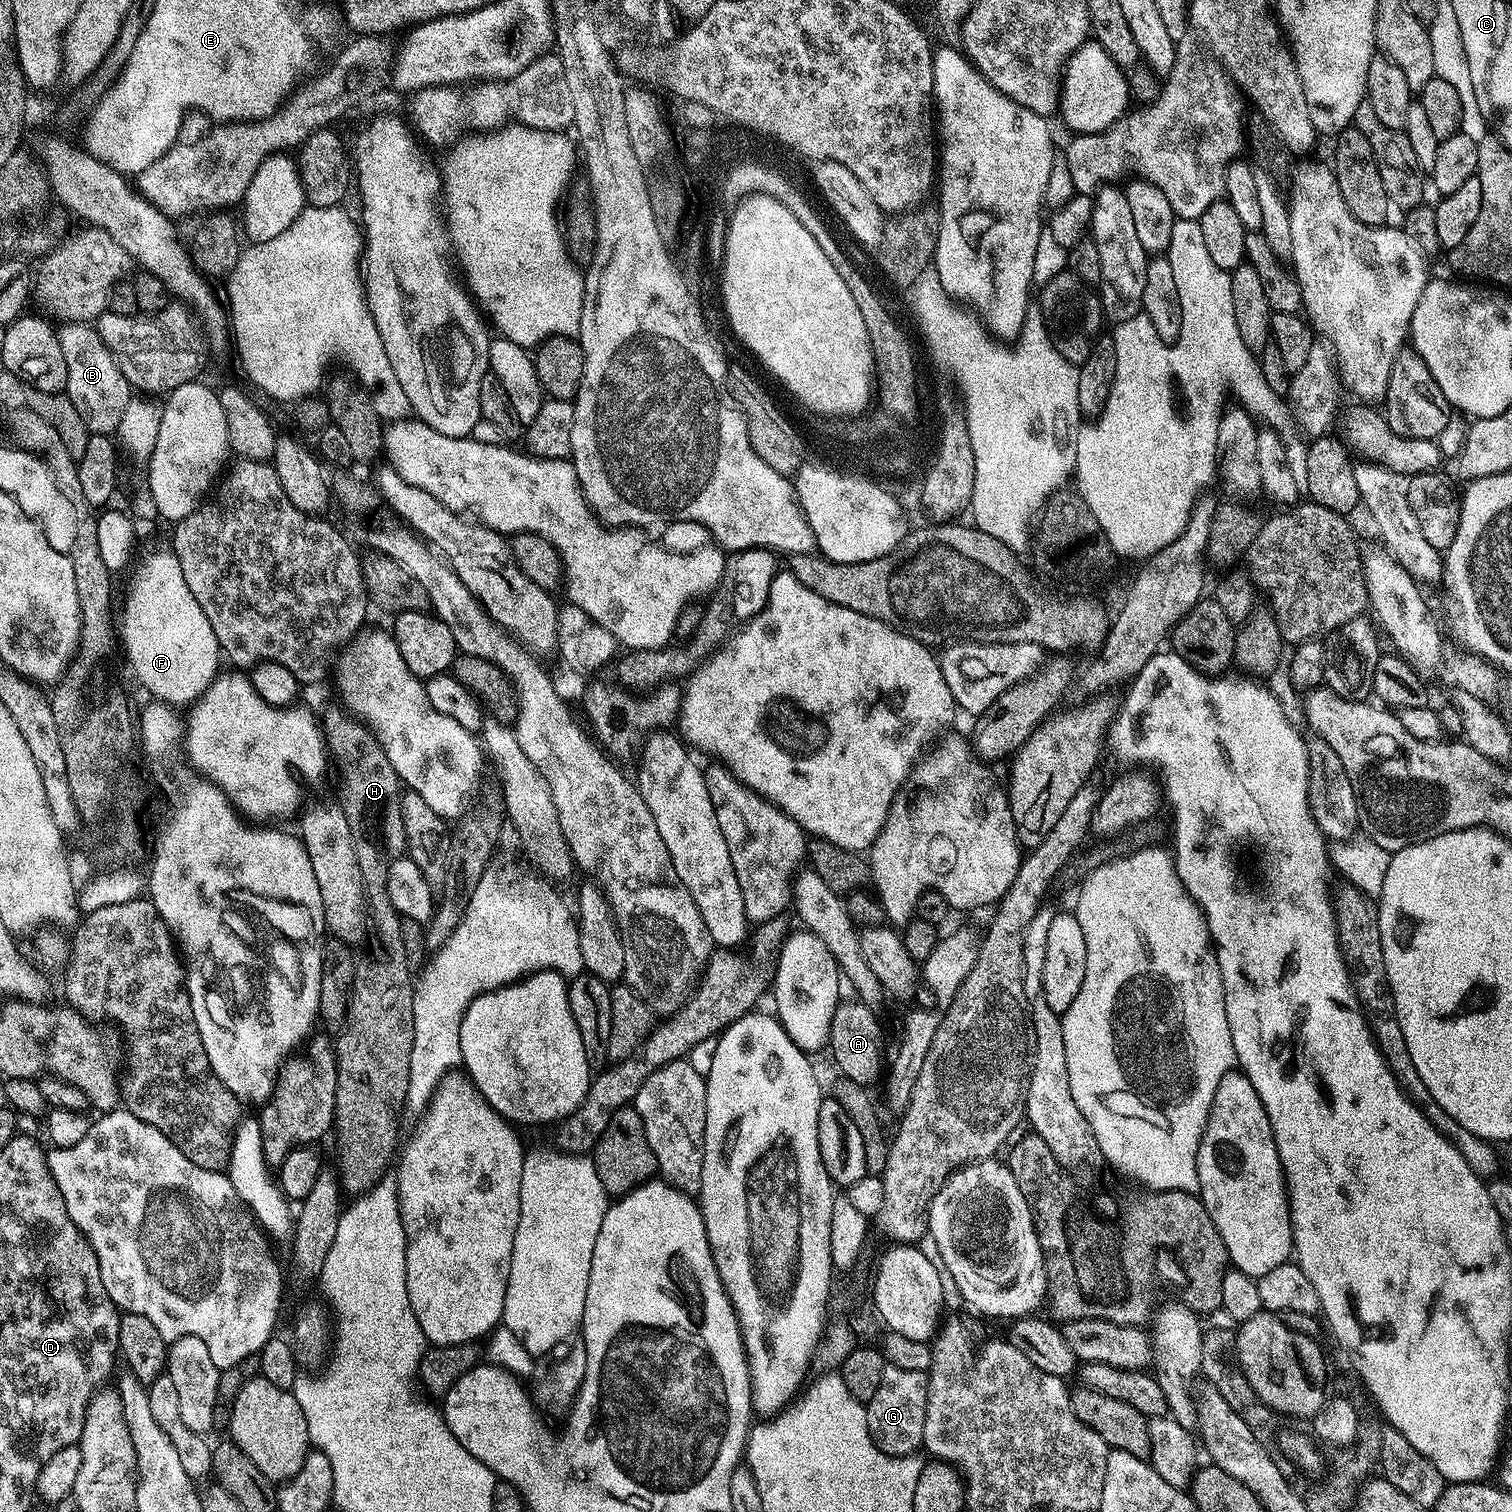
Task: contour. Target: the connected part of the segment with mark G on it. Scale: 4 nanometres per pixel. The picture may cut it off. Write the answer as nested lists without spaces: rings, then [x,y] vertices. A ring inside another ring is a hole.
[[[888,1364],[882,1374],[882,1383],[874,1398],[866,1401],[868,1410],[868,1433],[883,1452],[891,1456],[910,1456],[924,1443],[926,1426],[926,1394],[928,1377],[918,1370],[898,1370]]]

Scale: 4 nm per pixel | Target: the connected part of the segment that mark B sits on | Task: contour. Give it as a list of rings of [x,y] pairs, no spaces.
[[[91,323],[65,324],[58,335],[62,359],[66,361],[66,395],[74,402],[74,410],[82,414],[82,422],[86,422],[89,433],[112,436],[122,422],[126,406],[134,399],[132,385]]]

